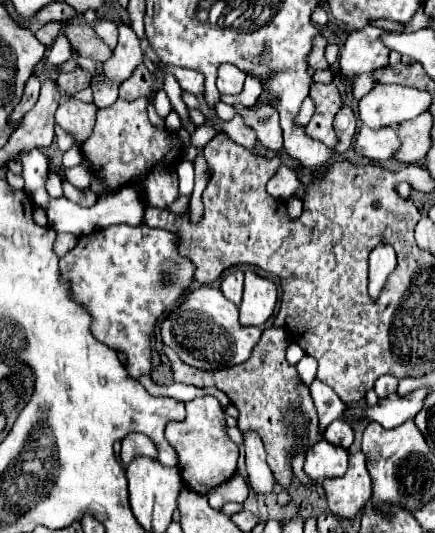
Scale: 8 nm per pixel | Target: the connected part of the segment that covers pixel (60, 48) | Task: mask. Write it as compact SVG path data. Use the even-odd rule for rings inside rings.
M60 33L59 36L57 36L52 47L49 49L50 57L47 58L45 64L47 66L57 66L64 62L66 62L71 54L70 54L70 43L68 39L66 39L66 36L64 36L63 33Z

